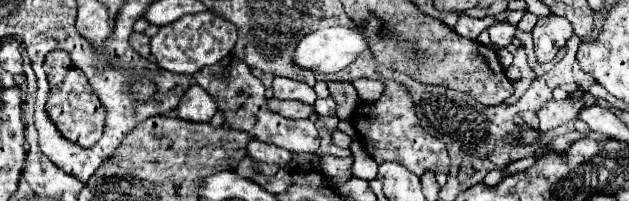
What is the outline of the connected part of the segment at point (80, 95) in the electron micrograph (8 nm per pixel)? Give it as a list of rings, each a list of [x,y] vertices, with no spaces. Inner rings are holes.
[[[54,50],[46,56],[43,64],[48,84],[50,84],[50,94],[46,100],[46,112],[52,122],[56,122],[56,130],[72,144],[78,144],[82,148],[94,146],[102,132],[104,132],[104,116],[106,110],[100,104],[94,88],[90,86],[88,78],[80,68],[76,68],[64,50]]]

